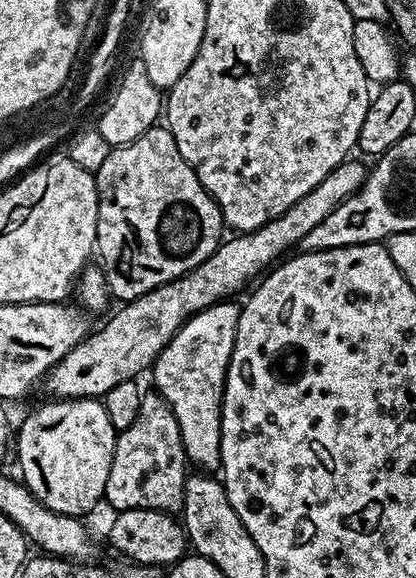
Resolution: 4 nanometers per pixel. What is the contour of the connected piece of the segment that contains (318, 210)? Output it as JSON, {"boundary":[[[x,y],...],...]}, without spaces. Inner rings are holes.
{"boundary":[[[342,161],[332,173],[321,179],[321,183],[317,183],[317,187],[313,187],[313,191],[309,191],[309,195],[297,199],[297,203],[293,203],[293,207],[289,207],[289,211],[277,219],[265,223],[252,233],[231,235],[231,238],[228,236],[213,251],[213,255],[209,255],[209,259],[205,259],[205,263],[198,265],[192,273],[165,283],[141,295],[136,301],[120,304],[119,310],[99,330],[96,328],[89,332],[83,341],[48,370],[45,384],[51,392],[50,396],[55,399],[101,399],[113,387],[117,387],[117,383],[136,380],[140,376],[138,373],[146,369],[148,372],[158,359],[159,352],[171,342],[173,335],[177,335],[191,314],[208,309],[218,301],[234,298],[238,289],[246,290],[256,278],[266,274],[280,258],[299,247],[313,227],[327,215],[333,215],[334,209],[342,201],[361,189],[368,172],[368,166],[363,166],[359,161]]]}

